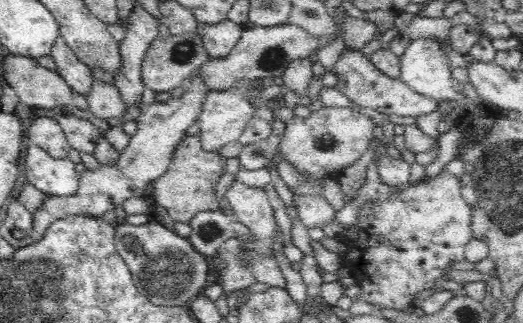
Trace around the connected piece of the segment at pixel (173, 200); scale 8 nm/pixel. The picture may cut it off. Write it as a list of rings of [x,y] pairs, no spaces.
[[[186,135],[183,140],[179,142],[179,146],[175,148],[169,168],[152,183],[148,191],[150,204],[165,207],[174,221],[187,224],[199,211],[219,211],[219,200],[215,192],[217,192],[217,182],[219,182],[219,178],[226,172],[225,162],[226,158],[223,157],[218,150],[209,152],[207,149],[203,149],[203,145],[201,145],[201,135]]]

